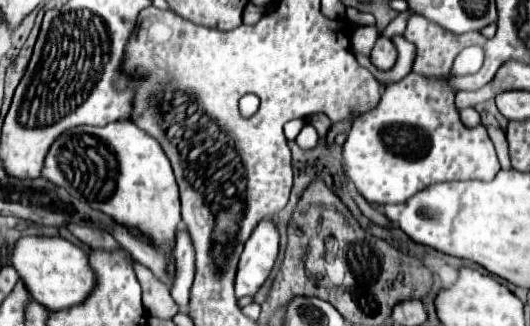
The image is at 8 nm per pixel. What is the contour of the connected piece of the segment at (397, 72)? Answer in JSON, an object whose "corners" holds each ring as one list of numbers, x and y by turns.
{"corners":[[395,35,391,41,393,41,393,45,395,45,395,49,397,49,397,63,395,63,393,69,383,71,383,73,372,65,368,57,353,50,357,61,361,65,365,65,366,68,377,77,377,81,379,81,381,85,389,85,389,83,401,81,407,73,411,73,411,65,413,65,413,61,415,61,415,45,411,45,411,43,409,43,405,37,401,37,401,35]]}

